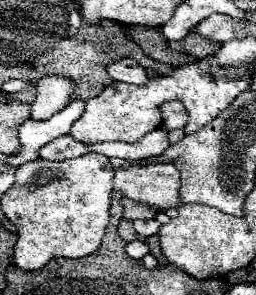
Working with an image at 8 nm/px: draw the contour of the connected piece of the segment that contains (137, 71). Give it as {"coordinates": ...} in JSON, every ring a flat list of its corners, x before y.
{"coordinates":[[121,59,113,65,109,65,107,73,115,81,125,81,125,83,133,83,133,85,145,85,145,81,149,79,147,71,141,65,137,65,133,59]]}

